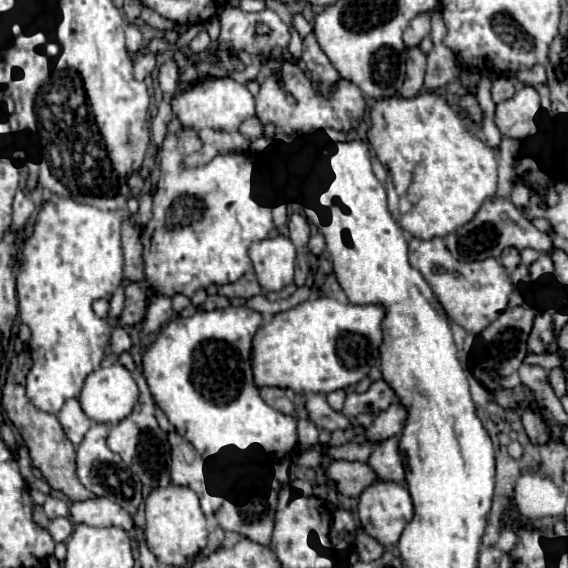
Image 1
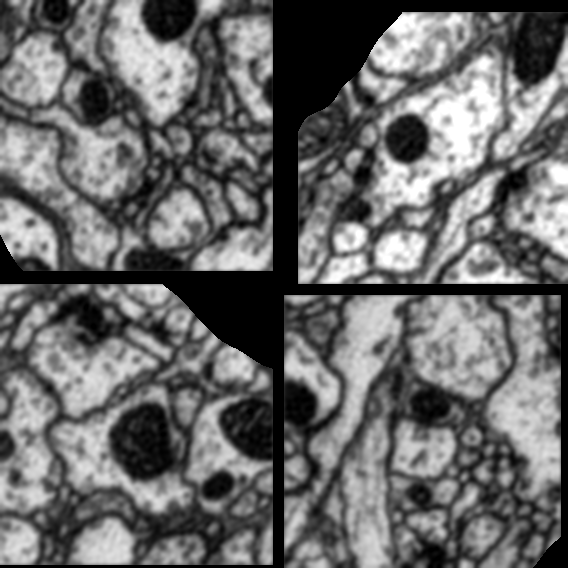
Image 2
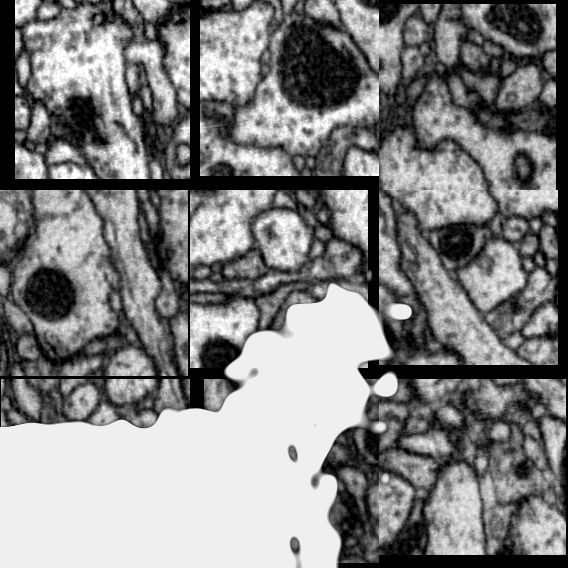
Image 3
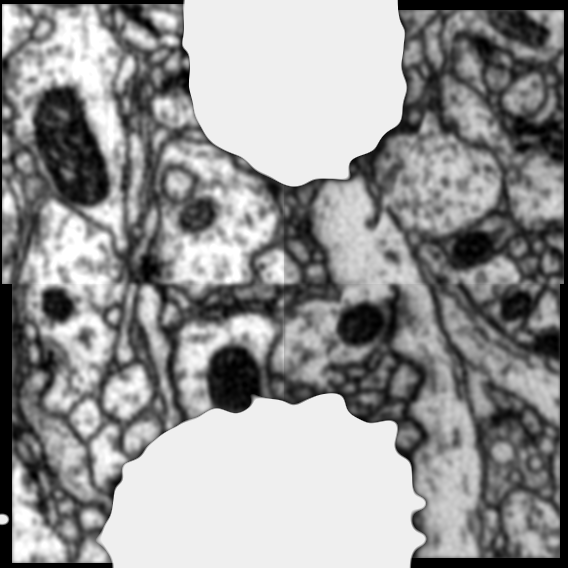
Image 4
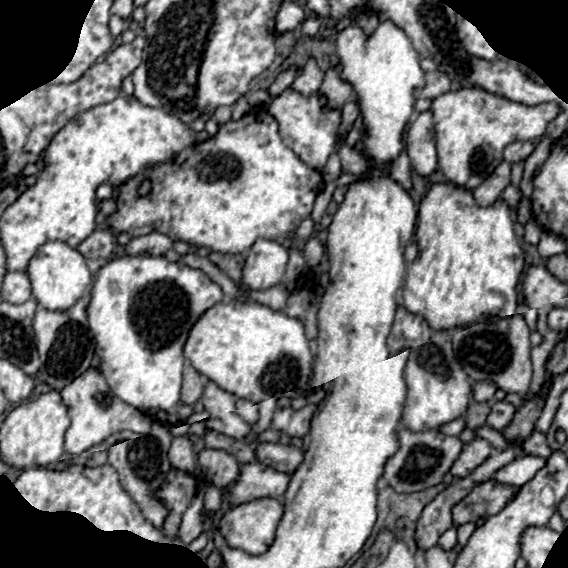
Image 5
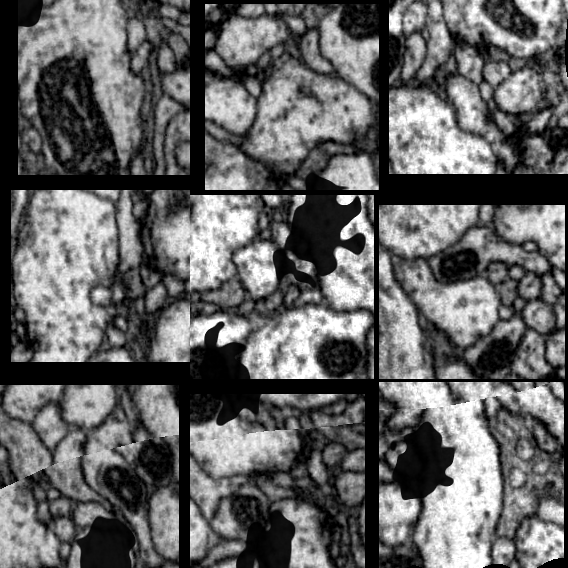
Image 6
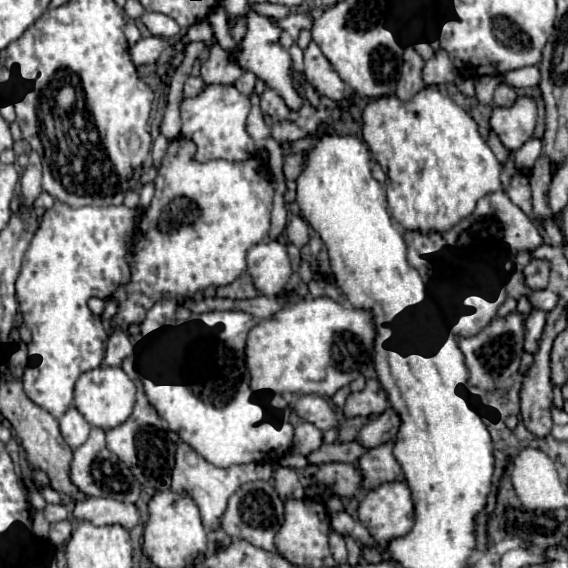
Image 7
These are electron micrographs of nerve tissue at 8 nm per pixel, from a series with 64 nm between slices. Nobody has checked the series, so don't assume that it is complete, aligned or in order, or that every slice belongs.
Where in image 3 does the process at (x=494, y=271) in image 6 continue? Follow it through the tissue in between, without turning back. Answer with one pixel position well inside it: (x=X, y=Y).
(x=515, y=229)

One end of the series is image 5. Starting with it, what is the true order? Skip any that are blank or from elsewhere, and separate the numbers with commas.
5, 7, 1, 6, 4, 2, 3

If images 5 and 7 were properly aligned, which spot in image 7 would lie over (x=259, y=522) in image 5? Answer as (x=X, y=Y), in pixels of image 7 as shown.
(x=392, y=502)

